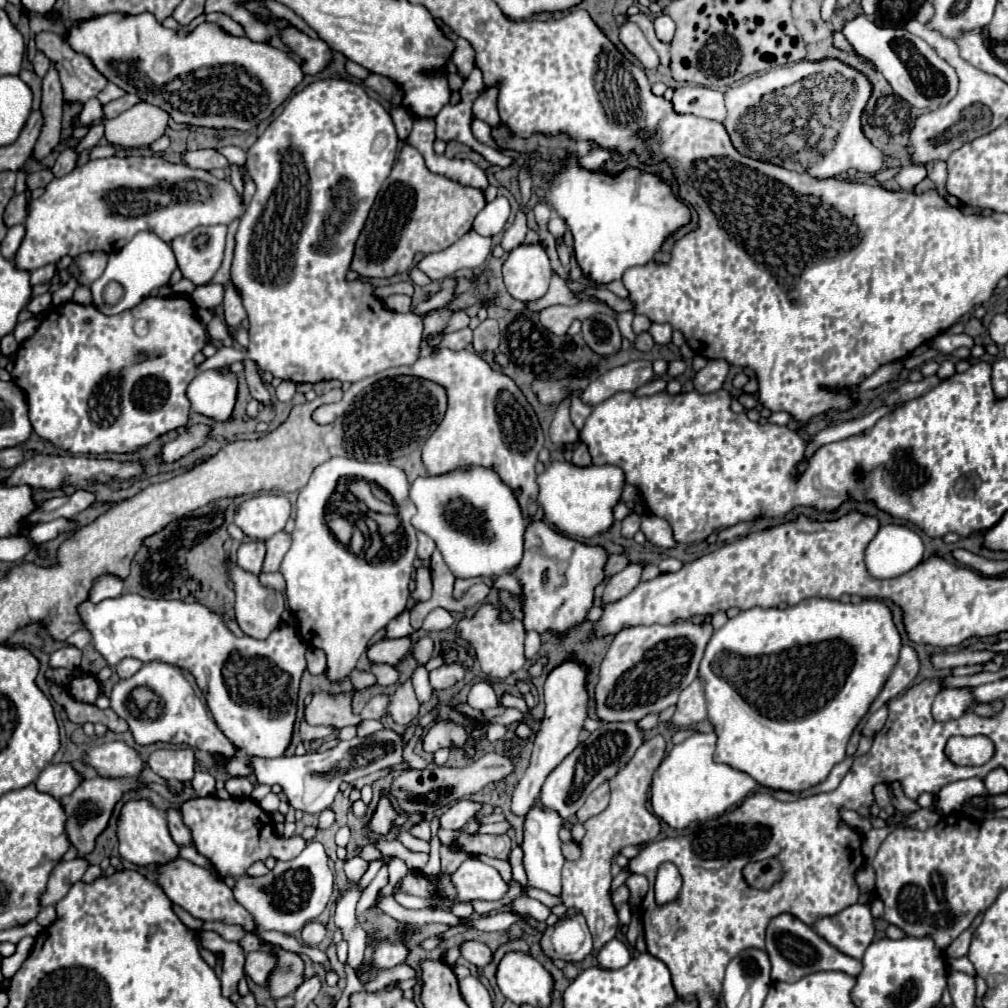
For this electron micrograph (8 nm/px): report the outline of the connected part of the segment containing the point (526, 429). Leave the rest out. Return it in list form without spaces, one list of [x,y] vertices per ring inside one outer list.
[[[443,349],[439,351],[437,357],[427,357],[427,359],[423,357],[409,367],[389,369],[379,375],[367,377],[363,381],[351,383],[345,389],[341,401],[321,405],[319,409],[315,409],[313,419],[321,425],[333,423],[339,415],[345,413],[349,403],[363,387],[375,383],[377,379],[393,377],[393,375],[423,377],[447,389],[447,397],[449,397],[447,415],[437,427],[437,431],[423,445],[423,465],[427,467],[429,475],[457,471],[457,467],[477,467],[477,465],[493,467],[505,485],[509,485],[513,491],[517,489],[521,491],[517,495],[517,501],[521,505],[525,519],[533,517],[539,511],[535,465],[539,461],[537,455],[543,447],[543,431],[539,427],[537,415],[533,407],[527,403],[525,395],[519,391],[519,387],[501,371],[491,369],[491,365],[487,365],[477,353]]]

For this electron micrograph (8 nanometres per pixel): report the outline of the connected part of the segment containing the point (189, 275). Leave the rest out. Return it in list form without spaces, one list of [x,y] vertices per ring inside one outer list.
[[[227,225],[197,227],[171,241],[179,269],[193,285],[207,285],[223,261]]]

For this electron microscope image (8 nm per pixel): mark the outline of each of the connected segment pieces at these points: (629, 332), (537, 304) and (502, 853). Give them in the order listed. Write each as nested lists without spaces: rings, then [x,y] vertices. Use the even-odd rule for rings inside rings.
[[[625,311],[625,313],[619,313],[619,317],[617,317],[617,323],[619,323],[619,329],[621,329],[621,335],[625,337],[625,339],[629,339],[631,343],[635,343],[635,333],[633,333],[633,329],[631,329],[631,323],[633,323],[633,311]]]
[[[553,273],[549,284],[549,291],[541,299],[531,301],[527,305],[533,311],[541,311],[541,309],[545,309],[549,305],[575,305],[579,302],[580,300],[569,290],[566,282],[559,275]]]
[[[469,821],[463,827],[463,835],[457,839],[469,853],[485,853],[507,861],[511,852],[511,839],[507,835],[477,835],[477,821]]]

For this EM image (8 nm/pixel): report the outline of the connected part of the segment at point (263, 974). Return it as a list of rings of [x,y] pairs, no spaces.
[[[263,951],[247,953],[245,961],[245,973],[261,987],[269,987],[269,971],[277,967],[277,955],[269,955]]]

